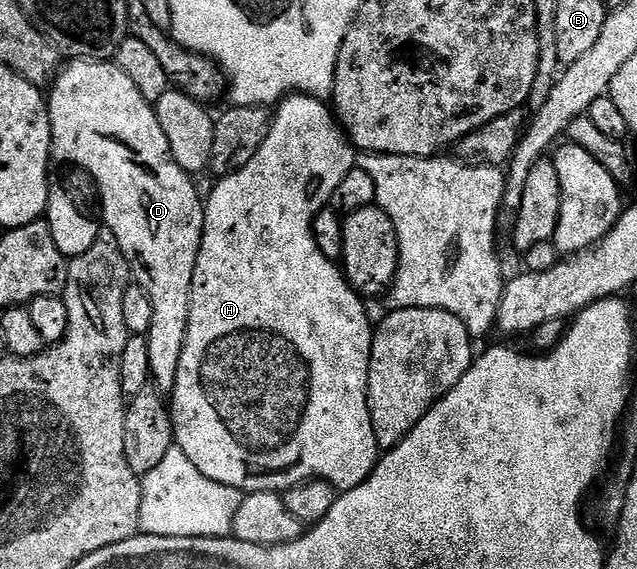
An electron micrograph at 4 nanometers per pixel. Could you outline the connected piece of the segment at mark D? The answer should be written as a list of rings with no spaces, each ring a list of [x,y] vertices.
[[[127,37],[120,45],[116,62],[76,59],[67,64],[57,72],[53,80],[54,88],[52,83],[48,91],[47,107],[52,129],[50,154],[55,160],[63,159],[66,163],[83,167],[98,182],[105,230],[116,237],[130,266],[133,282],[139,283],[152,301],[152,329],[146,334],[150,378],[158,391],[170,393],[174,390],[180,353],[186,344],[192,277],[196,273],[206,212],[203,196],[198,196],[190,180],[193,178],[180,169],[180,165],[176,165],[168,137],[164,137],[164,129],[160,129],[160,121],[152,106],[160,101],[160,97],[164,97],[166,91],[171,90],[172,84],[148,45],[133,37]]]

